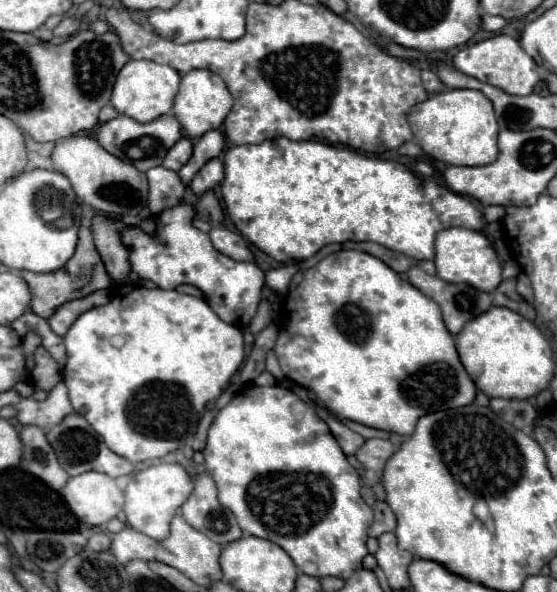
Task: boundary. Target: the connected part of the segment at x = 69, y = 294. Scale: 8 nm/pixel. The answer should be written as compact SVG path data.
M81 227L79 229L79 243L75 249L75 255L65 263L65 267L61 267L59 271L53 273L31 273L31 271L21 271L21 277L27 281L29 289L31 289L31 309L49 319L55 311L55 307L71 301L71 299L81 299L83 295L89 295L93 291L99 289L107 289L111 285L111 277L105 271L105 265L93 245L93 235L89 227Z

